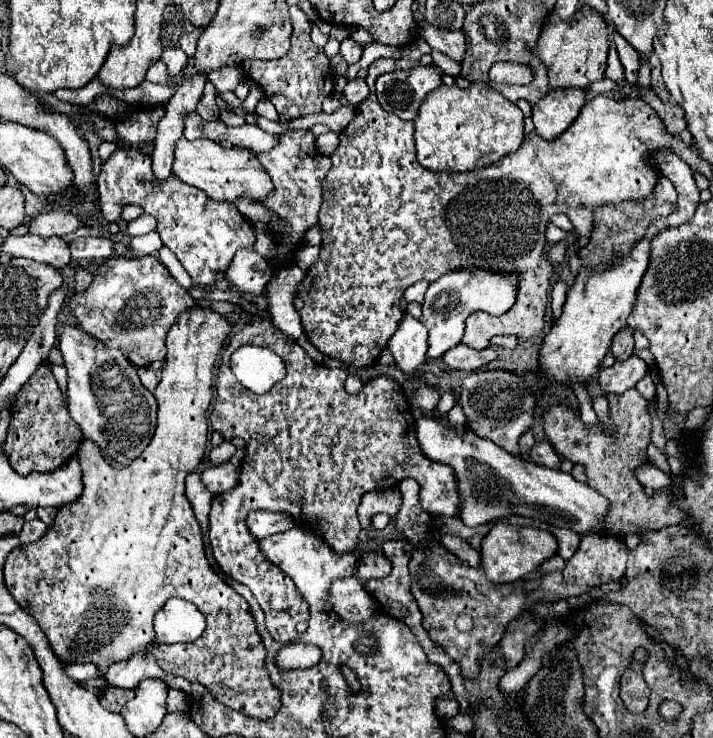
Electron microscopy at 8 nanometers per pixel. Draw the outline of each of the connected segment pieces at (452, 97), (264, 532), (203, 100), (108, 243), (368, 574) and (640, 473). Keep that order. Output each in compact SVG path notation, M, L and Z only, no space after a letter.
M472 83L470 89L460 89L458 85L440 85L432 95L428 95L420 107L418 117L414 119L414 141L416 141L416 159L422 167L430 171L472 171L478 167L492 165L510 151L516 151L524 139L524 117L516 103L508 101L502 93L494 91L484 83Z
M254 511L254 513L248 515L248 527L250 527L250 533L256 539L264 539L264 537L284 533L284 531L296 527L296 521L290 515L284 515L284 513Z
M208 81L206 87L204 87L204 93L202 93L202 97L200 97L198 105L196 105L198 115L200 115L202 119L206 119L206 121L216 121L216 119L220 117L220 109L218 109L218 105L216 105L216 95L218 95L218 93L216 93L214 85Z
M82 237L70 243L72 259L110 259L114 255L114 241L104 237Z
M366 553L360 559L358 565L358 577L368 581L368 579L382 579L390 575L390 561L382 553Z
M644 463L634 471L636 479L640 479L640 483L644 487L652 487L652 489L672 489L672 475L666 475L664 471L660 471L658 467Z

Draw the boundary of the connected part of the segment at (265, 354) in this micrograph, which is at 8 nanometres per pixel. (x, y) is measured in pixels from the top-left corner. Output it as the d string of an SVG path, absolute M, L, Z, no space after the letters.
M244 345L232 353L232 371L246 389L264 395L284 377L284 363L270 349Z

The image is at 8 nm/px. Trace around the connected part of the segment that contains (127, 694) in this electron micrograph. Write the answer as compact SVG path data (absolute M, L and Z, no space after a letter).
M108 685L104 689L104 693L100 695L100 703L108 709L108 711L114 711L114 713L120 713L120 709L134 697L134 691L130 689L118 689L118 687L112 687Z

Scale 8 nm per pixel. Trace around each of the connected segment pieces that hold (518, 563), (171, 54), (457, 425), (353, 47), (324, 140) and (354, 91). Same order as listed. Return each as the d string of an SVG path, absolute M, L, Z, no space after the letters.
M500 521L492 527L492 531L482 541L482 569L492 583L512 583L522 579L530 571L538 569L544 561L554 557L556 551L558 551L558 543L552 533L534 527L520 527L518 533L516 527Z
M164 49L162 53L162 61L168 67L168 79L176 79L182 75L186 63L188 63L188 55L180 49Z
M454 405L454 407L450 409L450 413L448 413L448 427L450 427L450 429L462 429L462 427L466 425L466 417L464 417L462 413L464 413L464 411L462 411L460 405Z
M350 37L342 41L340 45L340 53L342 57L348 61L348 63L358 63L360 57L362 57L362 45L358 45L356 41L352 41Z
M328 131L316 139L316 149L322 155L332 155L332 151L336 147L338 147L338 133L334 133L334 131Z
M358 77L356 79L350 79L346 83L346 87L344 87L344 95L346 95L346 99L348 99L350 105L362 103L368 97L368 85L366 85L366 81L364 79L358 79Z

